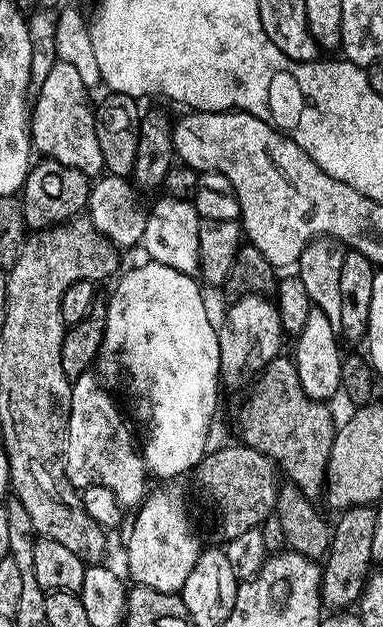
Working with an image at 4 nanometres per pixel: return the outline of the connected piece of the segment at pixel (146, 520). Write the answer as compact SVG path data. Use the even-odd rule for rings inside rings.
M169 483L166 489L161 489L158 493L150 492L140 506L137 518L133 521L133 530L129 533L129 546L125 549L125 561L129 564L129 573L138 585L146 585L155 591L164 593L180 594L191 574L191 569L195 567L203 550L203 544L199 538L193 534L193 525L189 522L189 509L185 506L185 489L181 483Z

